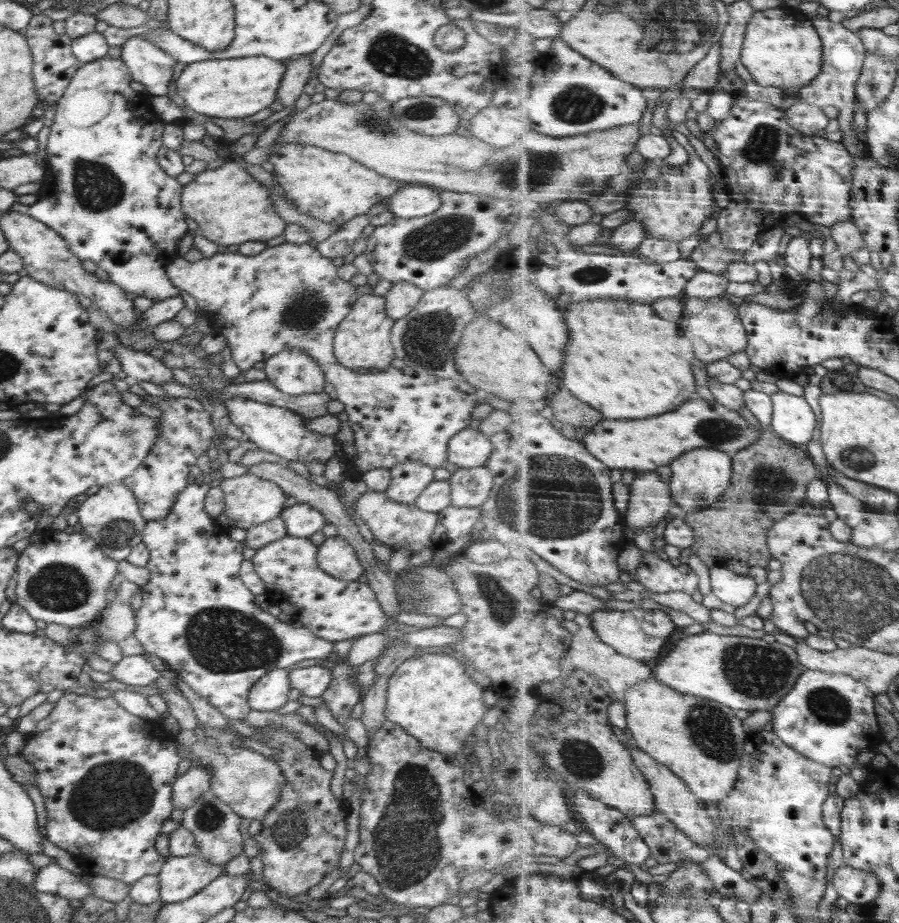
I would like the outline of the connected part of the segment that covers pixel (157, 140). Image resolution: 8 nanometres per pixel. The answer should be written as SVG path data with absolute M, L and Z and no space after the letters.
M110 56L98 58L92 62L83 63L83 65L76 70L70 84L66 87L64 94L56 102L56 113L54 119L50 124L50 133L48 136L48 143L46 151L48 158L45 166L45 179L47 180L45 187L35 204L21 206L18 202L15 203L8 212L20 212L28 215L39 222L42 222L48 228L52 228L68 246L70 252L80 262L89 260L108 273L109 281L115 286L118 286L122 293L132 293L138 296L150 298L153 302L166 300L172 296L180 296L183 292L178 289L167 276L167 267L177 257L178 244L186 234L190 233L188 224L185 222L184 212L182 210L180 196L182 196L183 186L178 183L176 177L168 176L164 169L158 165L156 156L162 144L162 134L164 132L164 125L160 123L159 118L151 112L149 107L149 97L145 93L139 94L130 87L130 82L133 78L129 73L128 67L124 61L114 59Z

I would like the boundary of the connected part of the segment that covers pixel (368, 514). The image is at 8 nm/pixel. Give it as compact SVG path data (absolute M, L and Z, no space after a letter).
M367 491L362 494L354 506L356 514L368 524L375 542L388 544L392 548L408 545L414 554L424 548L431 548L430 536L436 528L437 513L420 510L415 504L407 505L394 502L382 492L375 491Z

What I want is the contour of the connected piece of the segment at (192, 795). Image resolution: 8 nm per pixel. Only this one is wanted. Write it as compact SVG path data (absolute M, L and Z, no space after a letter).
M191 765L186 774L176 777L172 784L172 807L188 810L196 798L210 789L210 780L211 770L206 766Z

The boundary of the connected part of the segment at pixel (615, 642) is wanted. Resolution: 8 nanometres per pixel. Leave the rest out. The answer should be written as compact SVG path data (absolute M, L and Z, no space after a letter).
M642 608L633 611L596 611L593 614L592 626L602 641L614 646L626 656L643 661L660 658L672 642L672 636L678 632L676 622L665 611Z

